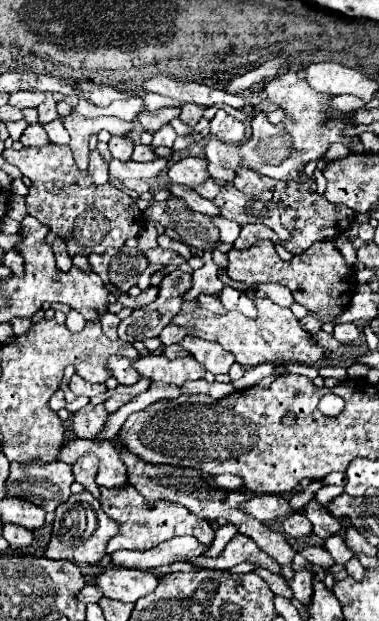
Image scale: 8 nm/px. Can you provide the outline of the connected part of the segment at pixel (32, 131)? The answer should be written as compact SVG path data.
M38 113L35 122L26 121L28 126L25 132L23 132L23 136L21 136L21 144L23 144L23 146L41 146L43 142L49 142L49 140L45 140L45 132L43 132L41 126L39 126Z

